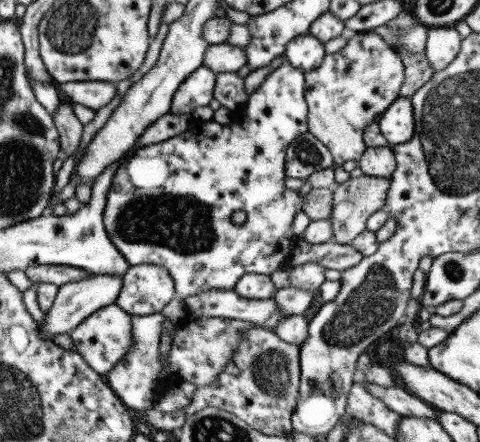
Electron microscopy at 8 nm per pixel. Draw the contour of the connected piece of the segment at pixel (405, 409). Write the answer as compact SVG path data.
M365 382L366 388L380 400L386 403L394 412L402 416L415 418L434 418L438 420L438 411L427 402L411 395L404 388L392 386L378 386L373 382Z

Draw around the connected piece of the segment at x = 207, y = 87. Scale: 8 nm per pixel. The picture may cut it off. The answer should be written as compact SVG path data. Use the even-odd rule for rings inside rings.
M201 66L183 84L180 84L172 99L169 114L189 116L198 107L209 106L214 100L216 72Z

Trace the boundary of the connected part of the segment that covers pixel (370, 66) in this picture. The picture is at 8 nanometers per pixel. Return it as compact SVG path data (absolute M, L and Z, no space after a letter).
M370 32L357 33L347 44L336 53L327 54L322 64L304 72L304 98L308 106L308 132L322 142L336 166L343 165L350 160L358 161L366 151L363 134L368 125L377 121L382 114L398 99L400 87L404 82L405 66L401 56L379 35Z

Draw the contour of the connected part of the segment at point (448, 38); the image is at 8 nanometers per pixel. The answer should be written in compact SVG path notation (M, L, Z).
M454 26L429 28L424 53L435 72L444 70L456 58L460 42L460 34Z

